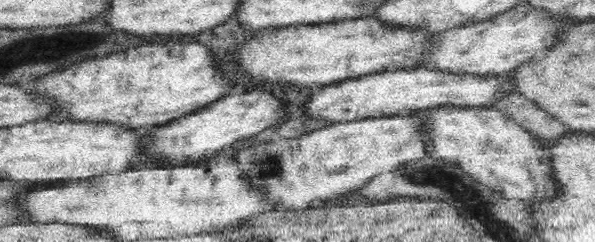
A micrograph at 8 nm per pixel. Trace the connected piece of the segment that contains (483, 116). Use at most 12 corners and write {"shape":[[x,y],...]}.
{"shape":[[441,107],[428,156],[508,200],[558,198],[550,150],[498,109]]}

